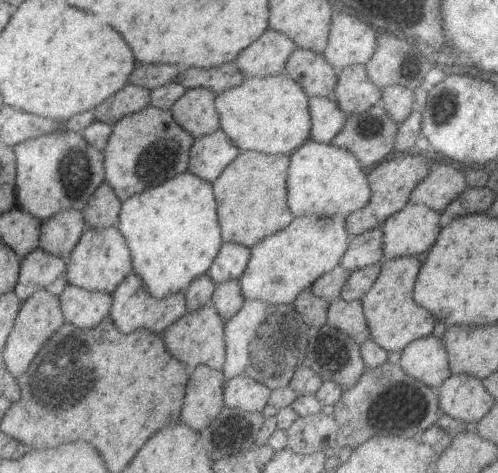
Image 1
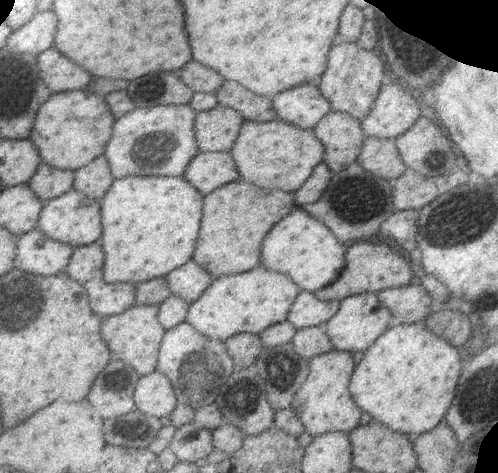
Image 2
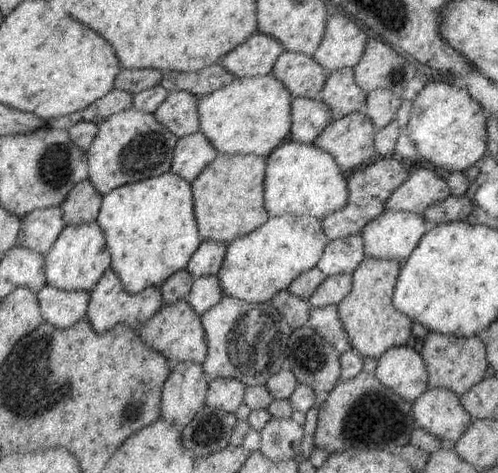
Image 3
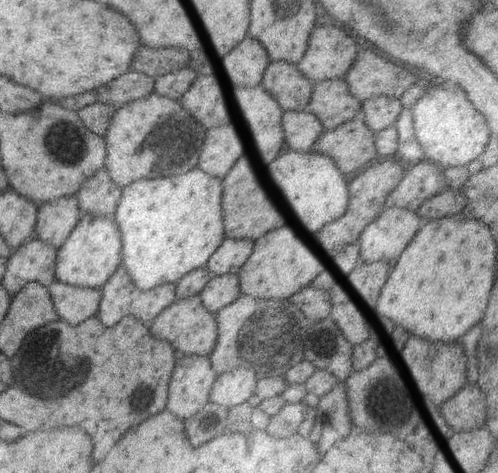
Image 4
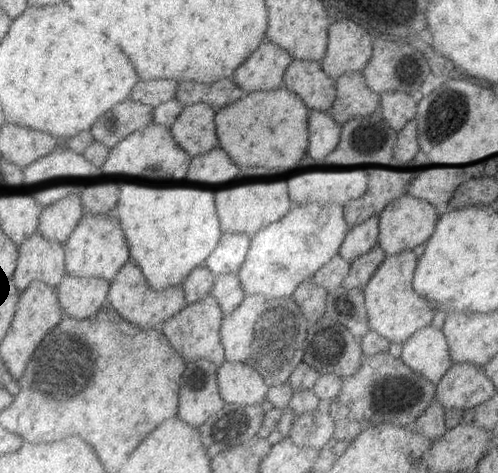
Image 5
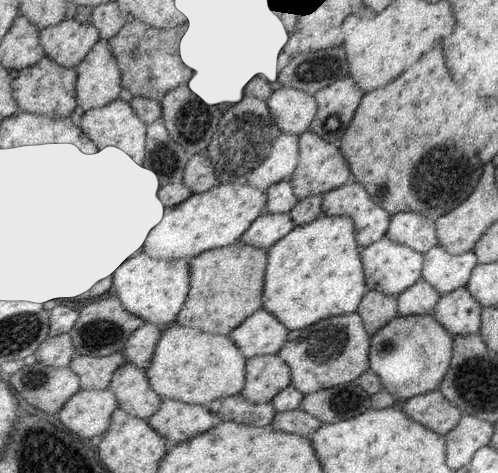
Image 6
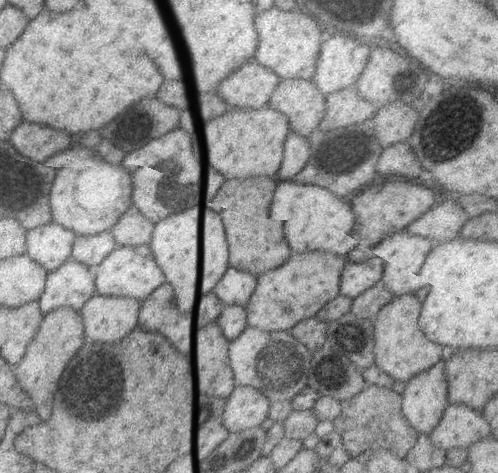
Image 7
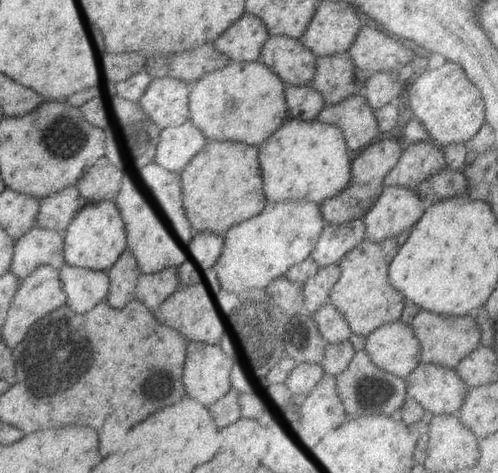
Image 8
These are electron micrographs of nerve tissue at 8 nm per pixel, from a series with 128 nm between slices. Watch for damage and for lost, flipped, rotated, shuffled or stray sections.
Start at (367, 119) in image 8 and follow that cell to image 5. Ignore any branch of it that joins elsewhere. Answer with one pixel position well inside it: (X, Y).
(366, 146)

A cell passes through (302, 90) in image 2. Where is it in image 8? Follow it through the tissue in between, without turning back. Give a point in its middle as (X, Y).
(241, 42)

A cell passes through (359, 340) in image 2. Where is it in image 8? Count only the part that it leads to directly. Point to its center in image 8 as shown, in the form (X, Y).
(396, 209)

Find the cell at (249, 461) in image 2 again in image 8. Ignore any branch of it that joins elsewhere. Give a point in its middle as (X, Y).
(364, 390)

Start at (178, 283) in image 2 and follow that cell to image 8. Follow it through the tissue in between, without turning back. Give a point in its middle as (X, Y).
(204, 249)

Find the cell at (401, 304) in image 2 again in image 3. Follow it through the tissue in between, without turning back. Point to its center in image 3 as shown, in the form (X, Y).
(424, 188)

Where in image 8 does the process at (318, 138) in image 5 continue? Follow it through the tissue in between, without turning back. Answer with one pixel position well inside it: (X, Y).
(304, 103)

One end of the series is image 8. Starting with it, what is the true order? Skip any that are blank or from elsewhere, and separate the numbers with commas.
8, 4, 3, 1, 5, 6, 7, 2

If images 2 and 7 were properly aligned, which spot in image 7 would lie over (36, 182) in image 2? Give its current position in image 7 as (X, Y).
(75, 256)

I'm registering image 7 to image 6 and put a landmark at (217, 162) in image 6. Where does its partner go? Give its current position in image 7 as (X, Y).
(302, 344)

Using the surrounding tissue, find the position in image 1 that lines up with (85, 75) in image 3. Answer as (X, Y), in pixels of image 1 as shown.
(100, 69)

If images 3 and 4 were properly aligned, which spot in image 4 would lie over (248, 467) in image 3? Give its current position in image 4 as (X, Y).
(251, 453)

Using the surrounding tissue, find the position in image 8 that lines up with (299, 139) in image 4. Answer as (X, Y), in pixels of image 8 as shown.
(297, 113)

